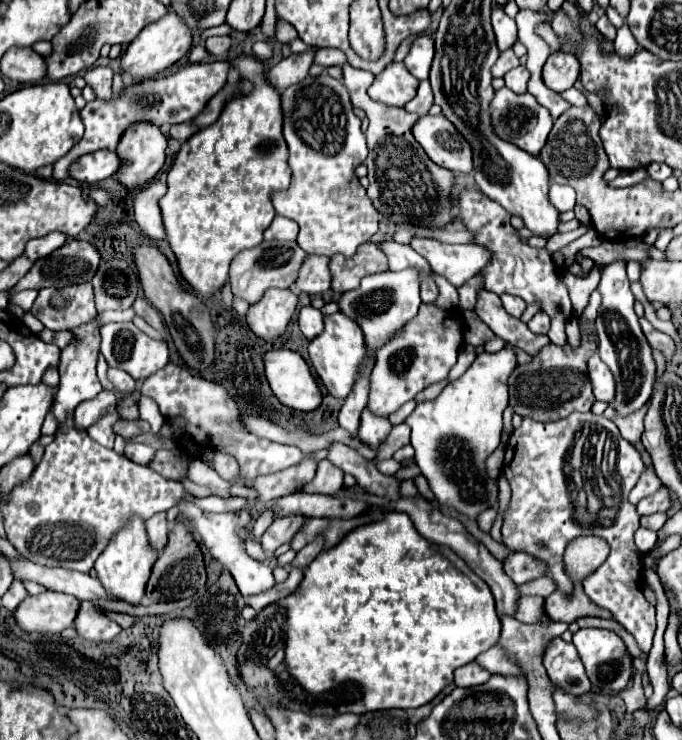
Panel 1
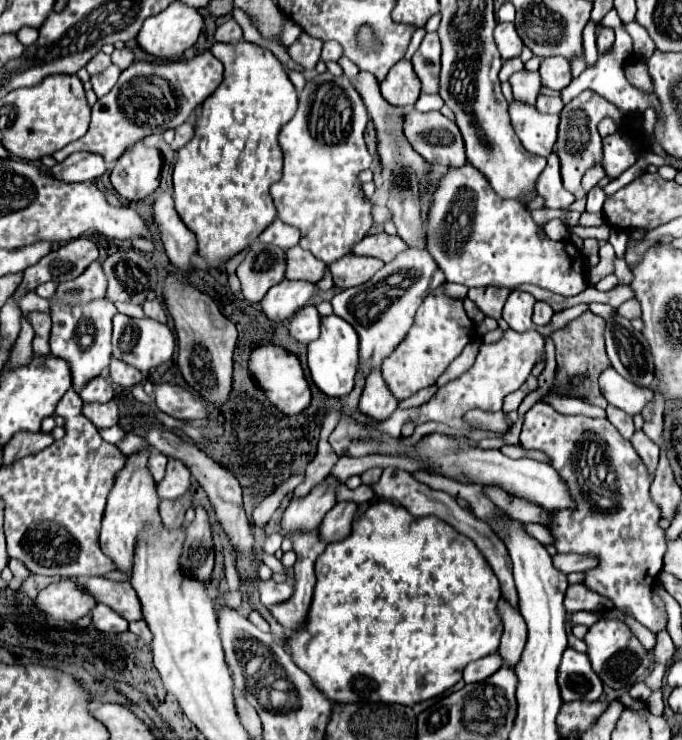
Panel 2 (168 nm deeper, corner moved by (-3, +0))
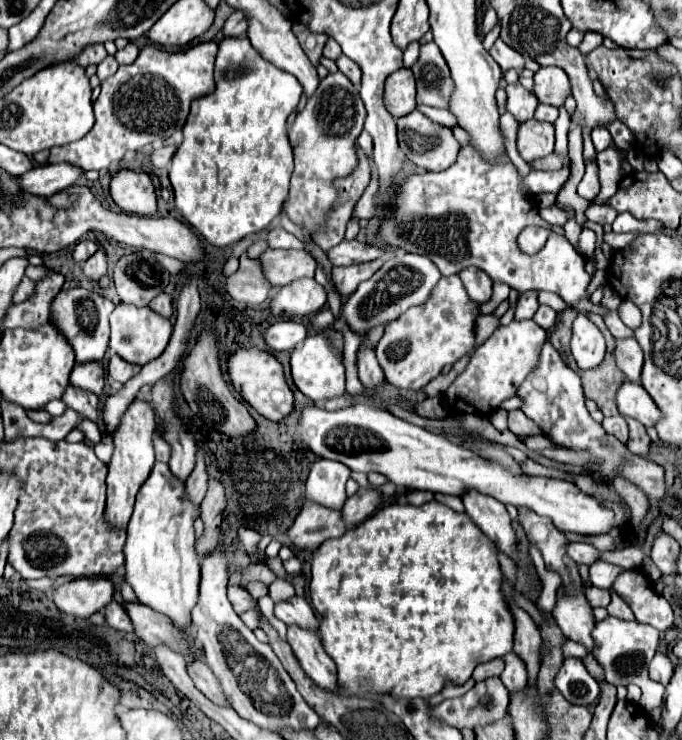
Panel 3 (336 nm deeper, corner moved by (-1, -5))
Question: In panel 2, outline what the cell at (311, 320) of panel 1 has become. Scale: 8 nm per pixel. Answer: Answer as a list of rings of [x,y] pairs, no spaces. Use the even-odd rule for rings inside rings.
[[[303,306],[289,322],[289,334],[297,340],[297,342],[311,342],[315,338],[319,338],[319,312],[315,310],[315,306]]]

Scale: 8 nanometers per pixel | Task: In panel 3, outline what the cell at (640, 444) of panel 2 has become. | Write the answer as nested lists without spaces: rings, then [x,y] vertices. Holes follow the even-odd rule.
[[[627,419],[627,423],[629,423],[629,441],[627,441],[629,451],[645,457],[651,449],[651,439],[649,439],[645,427],[641,423],[637,423],[635,419]]]

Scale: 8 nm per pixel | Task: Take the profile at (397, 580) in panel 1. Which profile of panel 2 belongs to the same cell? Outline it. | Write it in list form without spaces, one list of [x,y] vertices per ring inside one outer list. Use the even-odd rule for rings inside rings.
[[[379,500],[377,504],[369,506],[369,510],[363,514],[363,518],[357,524],[353,524],[351,534],[343,538],[343,542],[333,542],[331,546],[325,548],[325,552],[315,562],[315,576],[317,576],[317,584],[315,584],[315,596],[313,596],[311,610],[309,610],[309,622],[301,632],[293,634],[293,638],[289,638],[285,646],[289,654],[293,656],[293,662],[311,676],[315,686],[321,692],[325,692],[325,696],[331,702],[347,704],[347,702],[369,700],[369,702],[395,702],[395,704],[405,704],[405,706],[417,704],[417,702],[429,700],[449,690],[453,684],[461,680],[463,668],[469,662],[479,660],[491,652],[497,652],[499,648],[499,638],[503,632],[503,622],[497,614],[499,612],[497,602],[501,598],[499,580],[495,578],[489,562],[477,550],[477,546],[467,536],[455,532],[453,526],[439,520],[437,516],[415,518],[403,506],[395,506],[387,500]]]

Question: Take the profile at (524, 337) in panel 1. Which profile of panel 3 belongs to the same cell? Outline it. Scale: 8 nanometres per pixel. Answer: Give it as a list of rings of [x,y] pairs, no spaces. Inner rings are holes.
[[[473,267],[465,269],[461,275],[461,281],[465,285],[465,291],[469,293],[469,297],[475,301],[475,303],[487,303],[493,295],[493,289],[491,289],[491,279],[483,273],[483,271],[477,271]]]

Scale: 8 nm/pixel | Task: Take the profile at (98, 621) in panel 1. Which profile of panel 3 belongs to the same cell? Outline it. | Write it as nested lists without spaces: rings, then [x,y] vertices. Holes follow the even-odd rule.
[[[113,599],[113,601],[103,609],[103,613],[105,613],[105,621],[107,621],[109,627],[113,627],[113,629],[117,629],[117,631],[125,631],[125,633],[131,633],[131,631],[133,631],[133,625],[129,623],[129,617],[125,615],[125,609],[123,609],[123,605],[121,605],[119,601]]]

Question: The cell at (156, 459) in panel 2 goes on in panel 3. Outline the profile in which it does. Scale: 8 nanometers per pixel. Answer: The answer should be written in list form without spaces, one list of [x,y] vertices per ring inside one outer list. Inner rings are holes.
[[[157,461],[137,495],[127,527],[127,543],[123,547],[125,581],[133,587],[143,605],[167,615],[187,643],[195,643],[197,639],[197,629],[191,621],[191,609],[197,605],[201,583],[201,567],[193,551],[193,519],[197,513],[199,507],[193,507],[183,497],[183,483],[173,479],[167,463]]]

